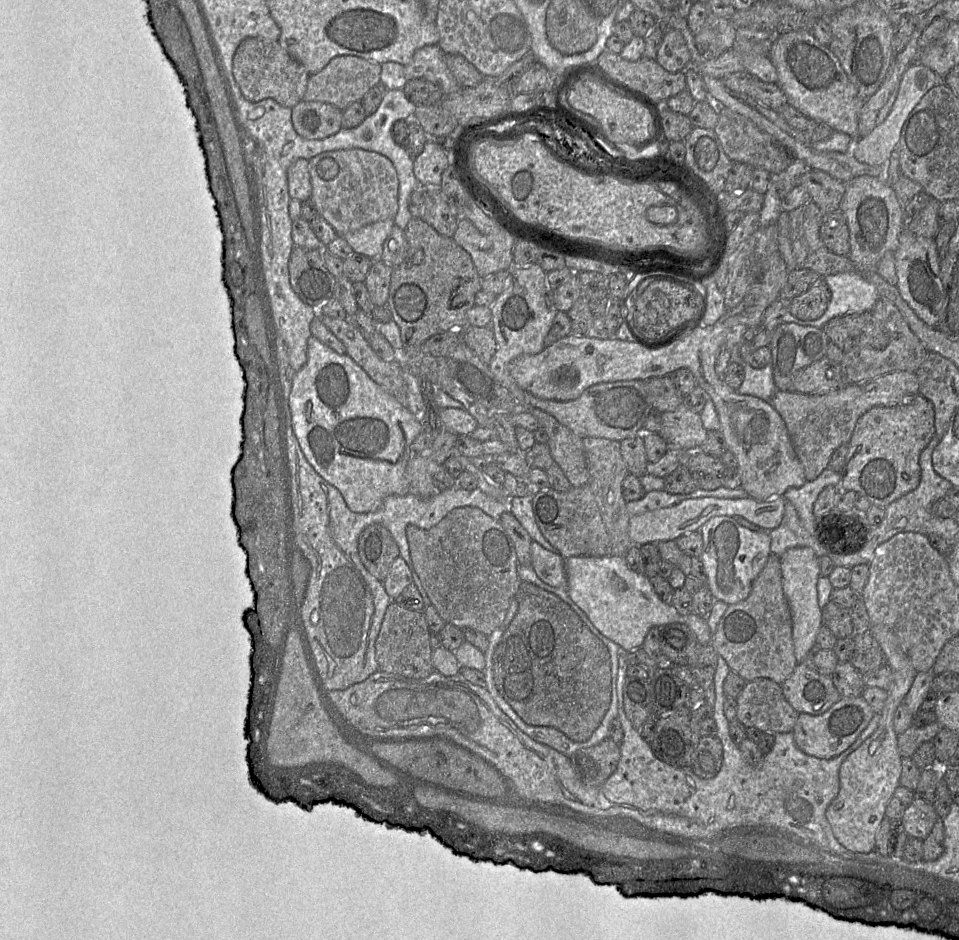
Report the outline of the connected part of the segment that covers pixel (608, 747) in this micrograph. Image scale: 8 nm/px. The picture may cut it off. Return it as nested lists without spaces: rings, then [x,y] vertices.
[[[607,738],[595,746],[580,749],[568,757],[585,785],[601,786],[618,765],[620,744]]]

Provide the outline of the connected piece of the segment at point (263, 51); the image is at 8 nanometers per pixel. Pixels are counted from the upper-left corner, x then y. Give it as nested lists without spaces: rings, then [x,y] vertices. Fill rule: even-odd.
[[[249,37],[241,41],[235,51],[234,66],[227,66],[228,78],[235,78],[244,97],[251,102],[266,98],[275,100],[282,106],[293,108],[303,100],[310,73],[280,45],[259,37]]]

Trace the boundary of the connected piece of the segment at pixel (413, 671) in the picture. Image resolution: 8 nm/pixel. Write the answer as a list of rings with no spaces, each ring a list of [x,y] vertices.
[[[392,601],[385,612],[375,643],[379,671],[395,673],[413,679],[429,676],[434,671],[430,634],[422,610],[411,610]]]

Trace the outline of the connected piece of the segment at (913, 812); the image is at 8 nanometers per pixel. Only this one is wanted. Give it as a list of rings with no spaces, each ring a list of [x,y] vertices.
[[[915,797],[906,808],[901,822],[909,838],[924,840],[938,819],[932,803]]]

